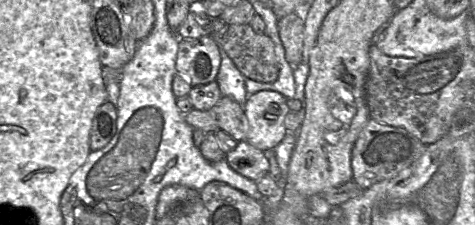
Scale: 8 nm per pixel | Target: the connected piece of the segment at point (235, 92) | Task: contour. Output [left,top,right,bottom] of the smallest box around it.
[215,51,249,106]

